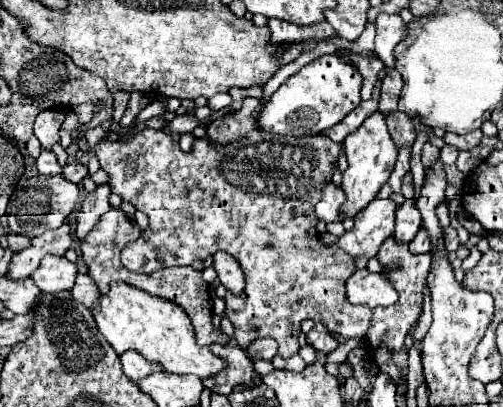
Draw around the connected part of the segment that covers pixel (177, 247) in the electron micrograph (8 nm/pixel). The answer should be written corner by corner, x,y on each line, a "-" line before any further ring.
144,127
126,143
102,141
94,151
102,169
110,175
112,191
138,211
144,211
150,219
140,239
122,249
120,257
128,271
152,273
164,267
190,265
196,259
206,259
210,253
226,251
240,263
246,277
242,295
226,295
226,317
232,321
236,341
242,349
258,337
272,337
280,345
278,353
288,359
300,349
298,335
304,319
326,325
330,333
342,339
364,337
366,327
370,327
372,311
346,303
344,291
346,279
356,271
354,261
340,247
328,247
320,241
316,231
318,217
314,215
314,207
322,199
326,183
332,179
336,161
344,153
342,143
326,135
278,137
254,129
246,137
246,143
214,147
214,143
206,143
206,137
202,137
194,139
192,149
184,153
166,133

